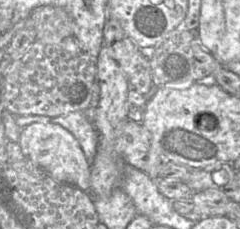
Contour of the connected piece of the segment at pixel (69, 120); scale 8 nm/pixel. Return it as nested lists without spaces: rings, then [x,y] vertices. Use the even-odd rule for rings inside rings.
[[[74,111],[74,112],[70,112],[70,113],[57,116],[57,117],[49,117],[49,116],[43,116],[43,115],[23,115],[23,116],[45,117],[46,119],[50,119],[50,122],[56,122],[56,124],[64,127],[78,141],[89,164],[92,163],[95,157],[97,145],[98,145],[98,133],[96,129],[94,128],[93,123],[91,123],[91,121],[86,117],[84,112]]]

